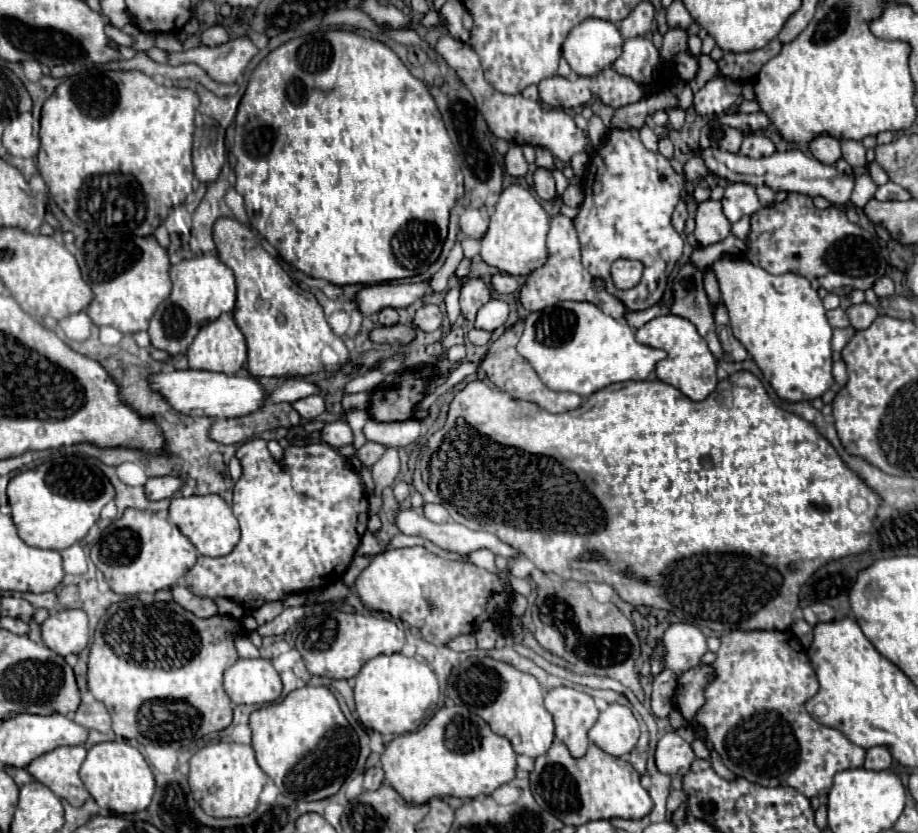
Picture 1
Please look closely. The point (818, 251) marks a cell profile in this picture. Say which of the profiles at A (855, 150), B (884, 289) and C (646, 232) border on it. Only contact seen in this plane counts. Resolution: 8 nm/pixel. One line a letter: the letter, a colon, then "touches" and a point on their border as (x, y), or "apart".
A: apart
B: touches (876, 279)
C: apart

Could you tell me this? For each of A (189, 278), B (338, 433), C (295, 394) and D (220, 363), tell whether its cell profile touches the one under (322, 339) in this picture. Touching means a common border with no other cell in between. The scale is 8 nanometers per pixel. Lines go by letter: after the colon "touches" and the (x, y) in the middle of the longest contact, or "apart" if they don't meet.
A: touches (233, 275)
B: apart
C: touches (295, 376)
D: touches (244, 337)

